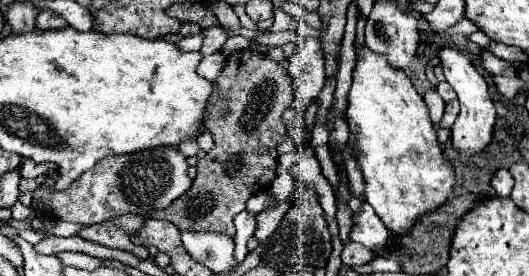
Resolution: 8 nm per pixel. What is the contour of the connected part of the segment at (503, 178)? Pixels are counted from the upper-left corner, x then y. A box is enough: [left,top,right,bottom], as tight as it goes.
[491,169,513,197]

